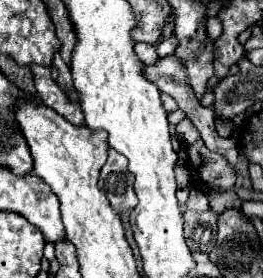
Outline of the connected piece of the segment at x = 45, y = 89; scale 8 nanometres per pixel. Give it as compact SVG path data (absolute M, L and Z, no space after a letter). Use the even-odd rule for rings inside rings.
M32 65L30 71L34 75L34 87L36 87L38 97L42 99L42 103L46 107L54 109L56 113L64 115L70 123L82 125L84 123L84 117L82 117L82 109L80 109L78 101L70 101L66 97L66 93L52 79L50 69L48 67L42 67L42 65Z

